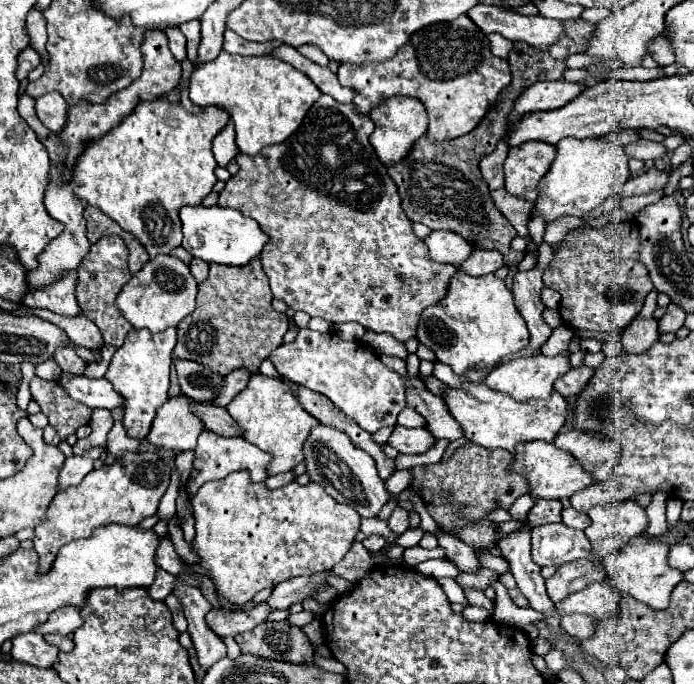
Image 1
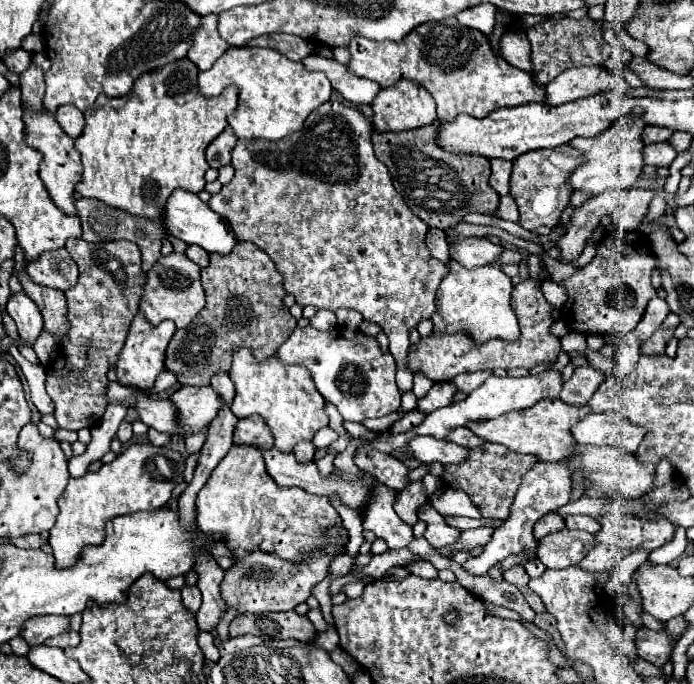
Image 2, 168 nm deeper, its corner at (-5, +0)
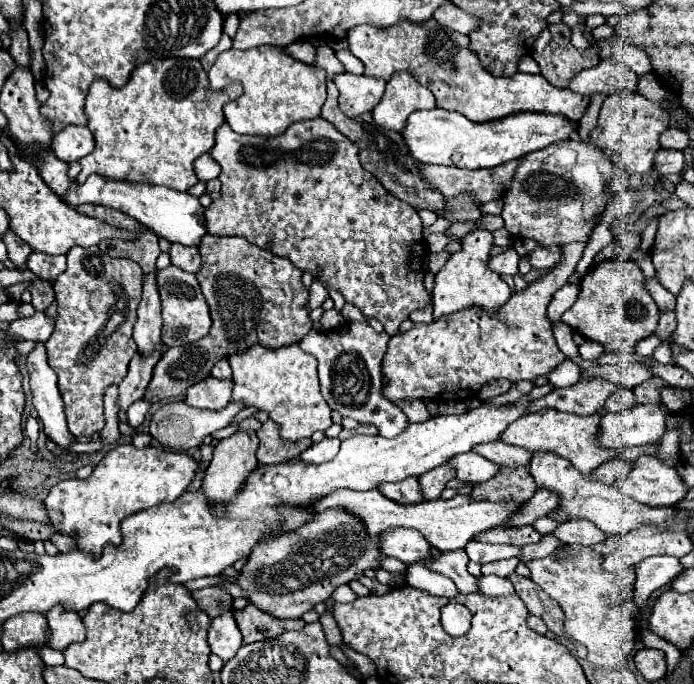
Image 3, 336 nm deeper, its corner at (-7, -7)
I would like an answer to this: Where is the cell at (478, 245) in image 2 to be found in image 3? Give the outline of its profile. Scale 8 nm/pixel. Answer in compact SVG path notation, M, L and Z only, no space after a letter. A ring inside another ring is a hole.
M508 249L508 251L500 253L500 255L490 257L488 259L488 267L492 271L500 273L500 275L512 275L514 277L518 273L518 261L520 261L518 253L514 249Z

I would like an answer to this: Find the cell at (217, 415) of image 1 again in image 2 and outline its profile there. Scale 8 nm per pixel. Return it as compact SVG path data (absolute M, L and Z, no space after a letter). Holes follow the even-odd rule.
M254 414L254 416L238 420L236 432L234 432L234 442L236 444L254 444L260 450L264 450L264 448L274 446L274 436L272 436L268 424L264 422L264 418Z

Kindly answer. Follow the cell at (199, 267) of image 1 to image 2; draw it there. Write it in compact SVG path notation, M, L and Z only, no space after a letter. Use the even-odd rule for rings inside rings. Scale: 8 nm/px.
M190 244L188 248L186 248L186 252L184 252L194 264L198 264L200 268L206 268L208 266L208 252L206 250L202 250L202 248L198 248L196 244Z

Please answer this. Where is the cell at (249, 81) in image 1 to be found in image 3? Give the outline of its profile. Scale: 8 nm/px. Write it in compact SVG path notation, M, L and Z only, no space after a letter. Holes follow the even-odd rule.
M272 45L248 51L228 49L220 53L208 71L208 79L214 91L226 89L236 81L242 83L244 93L223 109L226 122L240 135L282 135L292 123L320 117L326 101L326 71L314 65L304 65Z

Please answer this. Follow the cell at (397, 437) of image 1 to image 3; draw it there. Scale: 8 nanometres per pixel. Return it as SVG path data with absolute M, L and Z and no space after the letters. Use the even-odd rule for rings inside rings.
M468 451L464 455L454 455L452 459L448 459L448 465L456 471L456 479L464 481L464 483L480 483L480 481L488 481L498 473L498 465Z

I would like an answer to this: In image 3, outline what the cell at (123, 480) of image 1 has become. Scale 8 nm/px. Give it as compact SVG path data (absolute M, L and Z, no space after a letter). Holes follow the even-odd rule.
M116 445L94 467L88 479L66 479L54 485L44 499L52 525L58 533L76 541L76 549L94 557L102 555L106 543L120 545L120 521L142 509L172 503L178 499L194 479L198 463L186 453L168 449L136 449L134 445Z

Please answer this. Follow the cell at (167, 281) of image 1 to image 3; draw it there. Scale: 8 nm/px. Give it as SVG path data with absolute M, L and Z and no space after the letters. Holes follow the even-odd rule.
M170 265L168 269L162 269L156 273L156 281L158 281L160 299L162 299L162 317L164 317L162 339L164 343L168 347L176 347L176 345L188 345L204 337L210 331L210 313L208 313L208 303L200 291L196 275L186 273L176 265Z

